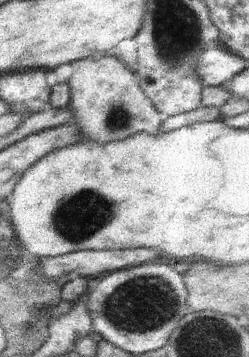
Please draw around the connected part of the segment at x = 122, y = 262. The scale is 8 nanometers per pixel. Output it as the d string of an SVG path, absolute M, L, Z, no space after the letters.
M134 248L134 250L92 250L74 251L57 257L46 257L40 260L41 271L50 278L60 278L68 272L80 272L94 281L96 276L104 276L108 272L130 268L138 264L154 262L158 256L156 250Z

